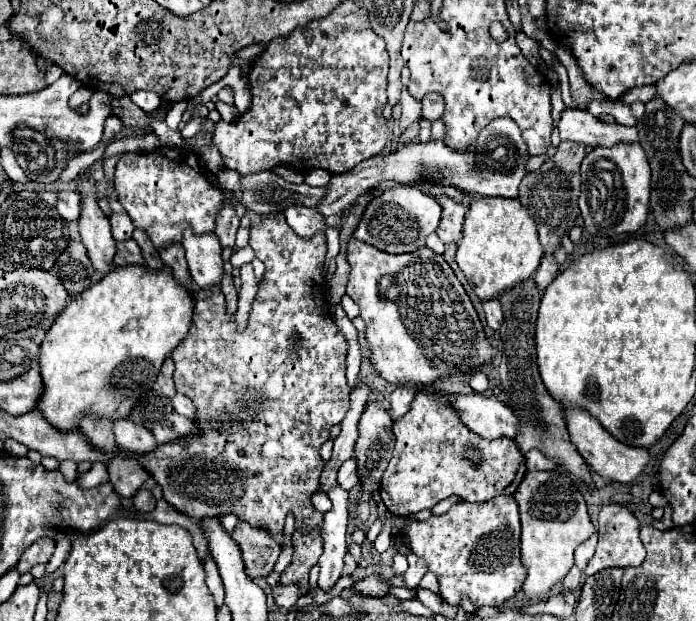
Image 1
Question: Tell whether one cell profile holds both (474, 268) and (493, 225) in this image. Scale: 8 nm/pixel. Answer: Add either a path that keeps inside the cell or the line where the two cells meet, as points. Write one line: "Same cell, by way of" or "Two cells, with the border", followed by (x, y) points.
Same cell, by way of (470, 257)

